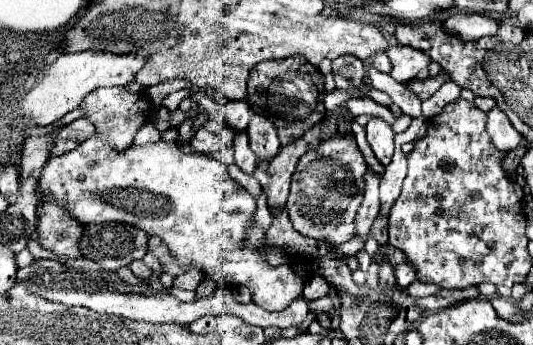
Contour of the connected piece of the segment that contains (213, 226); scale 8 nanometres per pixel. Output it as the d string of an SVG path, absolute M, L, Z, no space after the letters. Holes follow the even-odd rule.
M95 133L79 143L79 147L51 157L37 179L37 189L43 199L53 199L59 203L81 225L121 221L131 223L149 235L161 237L175 259L179 259L179 263L197 267L205 275L213 275L219 287L249 287L253 301L267 311L283 311L303 293L303 279L293 273L291 265L273 267L265 261L265 231L251 229L255 199L231 179L219 161L201 153L183 153L177 143L157 141L141 147L131 145L123 151L117 151L109 145L105 133ZM243 239L247 239L249 245L243 245Z

